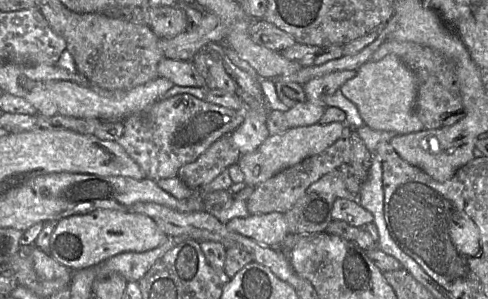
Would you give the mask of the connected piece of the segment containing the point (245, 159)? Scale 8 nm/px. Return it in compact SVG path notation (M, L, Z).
M316 123L309 126L290 128L283 133L270 135L255 151L241 154L238 164L244 173L244 182L258 186L280 171L292 167L308 157L319 154L334 144L342 135L344 123Z

